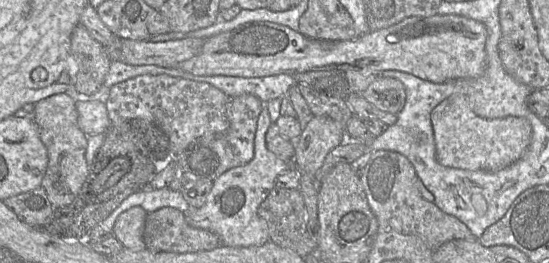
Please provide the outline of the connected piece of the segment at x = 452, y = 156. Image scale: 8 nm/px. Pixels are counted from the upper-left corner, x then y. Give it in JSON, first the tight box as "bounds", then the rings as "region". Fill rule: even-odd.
{"bounds":[431,93,532,171],"region":[[[462,93],[449,96],[433,108],[431,123],[437,161],[451,168],[500,171],[524,155],[532,138],[532,127],[526,118],[482,118],[474,113],[468,97]]]}

